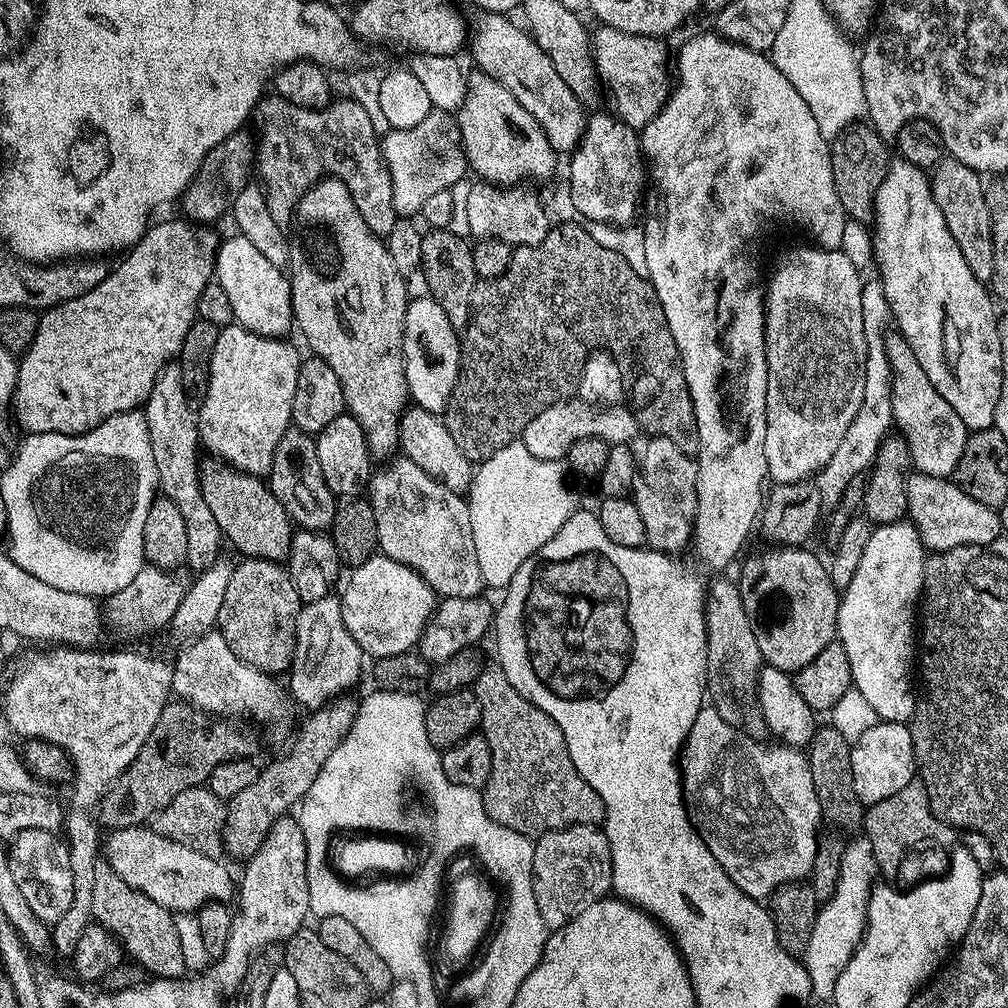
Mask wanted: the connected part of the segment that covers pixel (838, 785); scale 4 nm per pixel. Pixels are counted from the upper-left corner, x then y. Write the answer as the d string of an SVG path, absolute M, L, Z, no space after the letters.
M831 726L817 727L812 735L812 743L806 749L810 774L814 778L814 794L818 794L820 810L825 821L828 820L844 834L852 834L860 823L866 820L866 805L854 792L854 770L850 770L852 745L838 730Z

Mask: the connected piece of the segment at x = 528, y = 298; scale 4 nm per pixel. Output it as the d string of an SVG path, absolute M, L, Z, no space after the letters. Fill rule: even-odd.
M560 224L553 227L542 242L538 242L532 248L523 246L517 247L512 253L512 261L502 276L493 280L486 280L477 283L472 295L472 307L468 313L468 324L462 329L460 336L460 373L456 379L454 390L448 399L448 407L442 413L444 424L450 430L450 438L458 442L458 450L466 454L466 458L473 462L484 461L496 450L502 449L508 443L515 441L523 433L524 428L542 410L554 406L558 402L575 397L580 387L580 371L584 369L591 352L603 350L616 359L618 366L624 375L624 383L630 389L630 407L639 431L649 437L661 436L670 438L678 450L689 454L696 454L700 451L698 442L698 422L694 418L694 402L690 398L690 390L686 386L686 374L678 354L678 346L674 342L674 334L670 334L670 326L666 322L666 314L658 302L658 294L649 280L638 275L627 265L621 254L615 253L612 249L600 245L595 240L593 233L587 228L579 228L576 224Z

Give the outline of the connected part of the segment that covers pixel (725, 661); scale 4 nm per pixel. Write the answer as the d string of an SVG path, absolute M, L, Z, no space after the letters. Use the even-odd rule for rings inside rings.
M720 580L711 585L710 598L704 601L706 634L708 635L708 686L707 695L711 707L722 714L726 722L741 729L750 736L763 737L766 725L760 715L760 705L756 695L756 682L760 679L760 669L765 667L762 650L758 650L758 638L752 629L746 610L742 606L739 587L728 580Z

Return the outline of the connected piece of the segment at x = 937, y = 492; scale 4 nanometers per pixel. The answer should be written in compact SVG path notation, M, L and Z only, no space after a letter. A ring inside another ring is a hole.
M913 471L906 482L907 519L918 530L920 540L929 553L948 552L958 546L989 544L1002 535L1000 513L982 502L974 502L951 479Z

